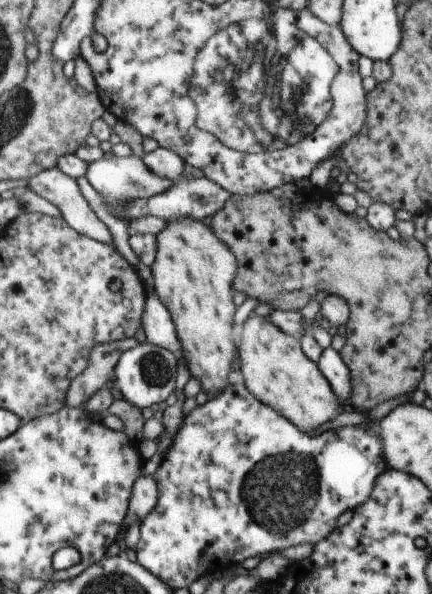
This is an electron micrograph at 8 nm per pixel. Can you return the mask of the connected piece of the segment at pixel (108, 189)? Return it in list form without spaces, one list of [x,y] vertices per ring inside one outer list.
[[[134,155],[126,157],[111,157],[101,158],[87,164],[85,168],[84,177],[91,185],[91,188],[95,190],[107,204],[113,204],[113,202],[119,202],[119,200],[133,200],[133,199],[146,199],[151,196],[157,196],[161,192],[165,192],[173,181],[167,180],[167,178],[159,178],[155,176],[143,161],[136,158]]]

